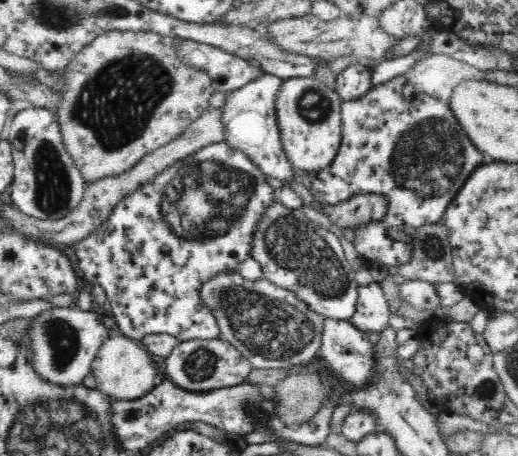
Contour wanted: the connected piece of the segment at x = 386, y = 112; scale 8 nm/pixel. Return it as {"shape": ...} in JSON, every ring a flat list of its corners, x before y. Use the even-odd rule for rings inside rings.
{"shape":[[404,75,394,77,383,85,373,86,360,99,342,100,341,109,343,131,338,154,328,168,304,176,304,196,322,206,337,204,362,192,386,196,389,203,385,217,380,222,365,224,350,232,346,244,359,267,377,273,390,273,411,258,412,250,408,242,411,236,424,225,443,220,446,208,462,183,478,167,478,163,482,163,482,155,454,119,447,101,428,96,412,86],[401,233,406,235,405,239,397,236]]}

